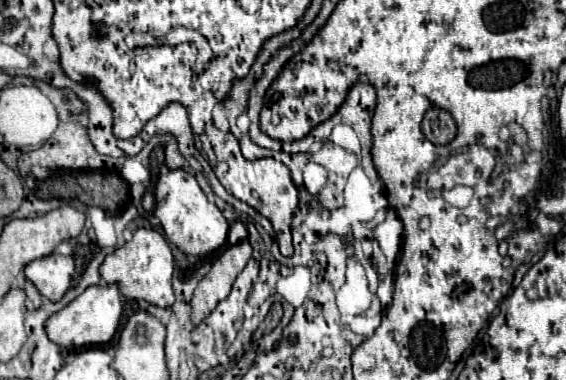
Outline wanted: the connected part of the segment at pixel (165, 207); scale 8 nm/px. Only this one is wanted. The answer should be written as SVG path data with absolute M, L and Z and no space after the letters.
M169 170L157 180L155 216L159 218L167 238L187 256L207 256L227 240L229 222L215 204L209 204L195 176L187 174L185 170Z

